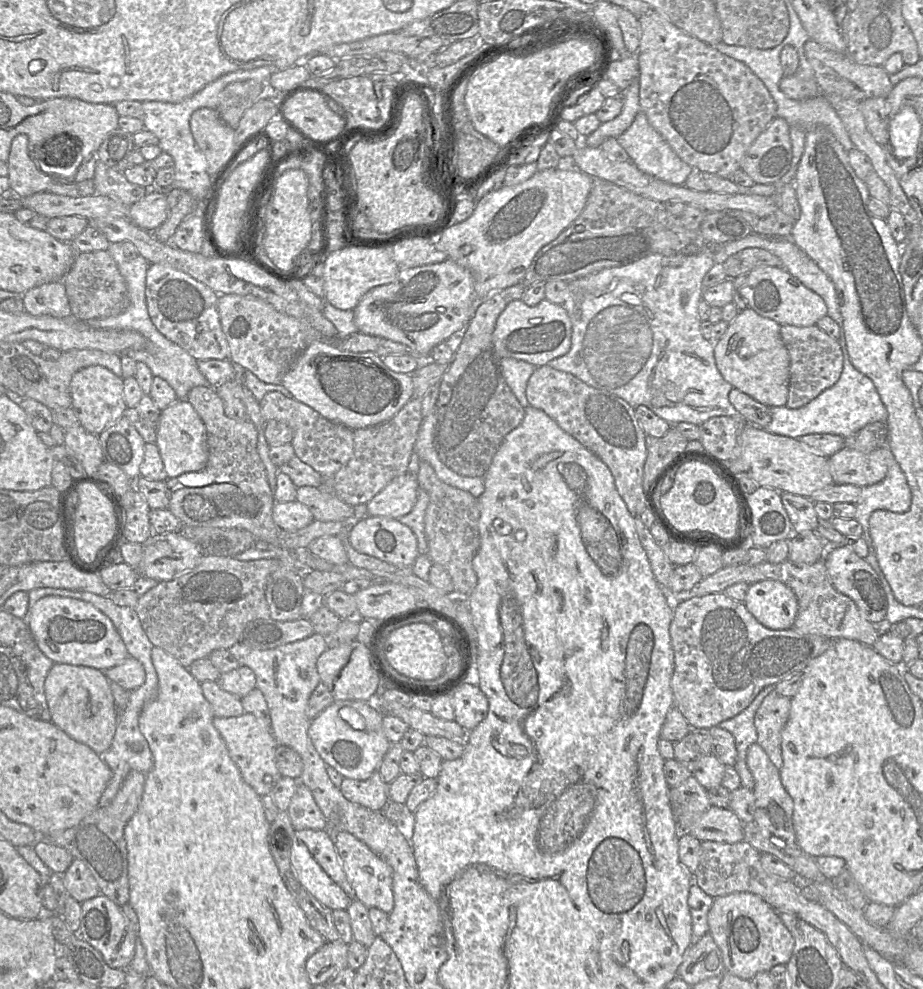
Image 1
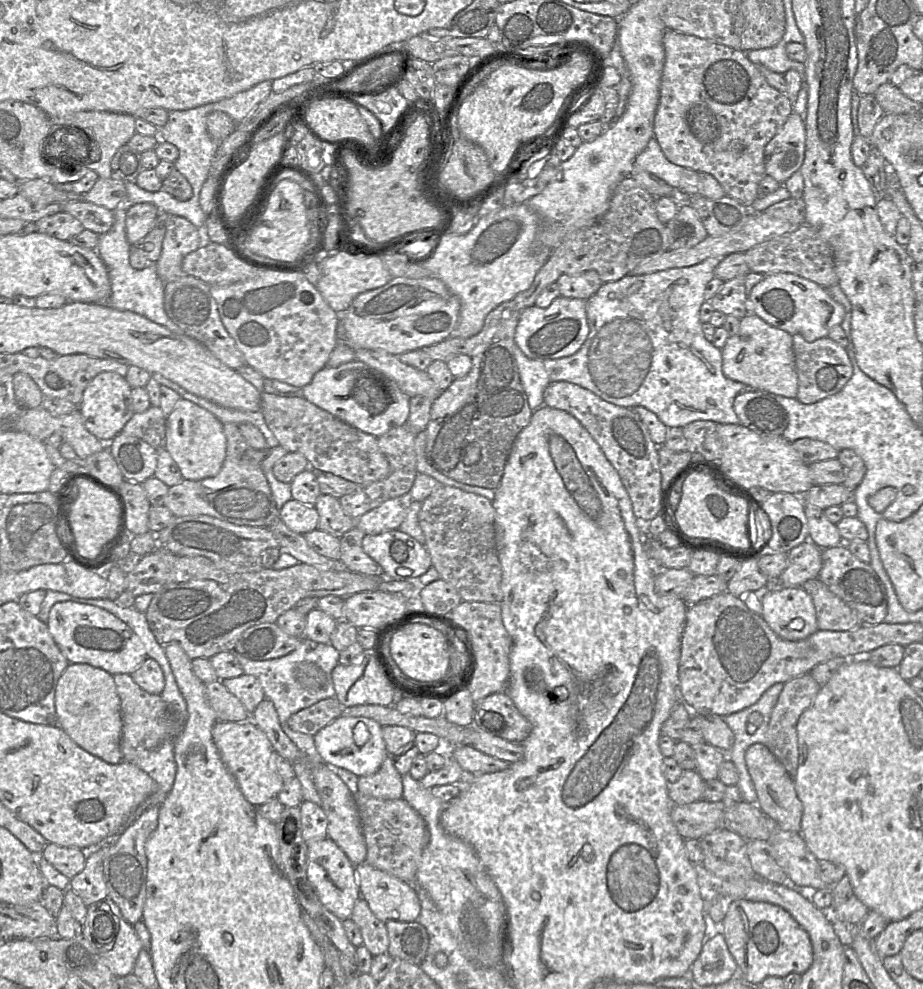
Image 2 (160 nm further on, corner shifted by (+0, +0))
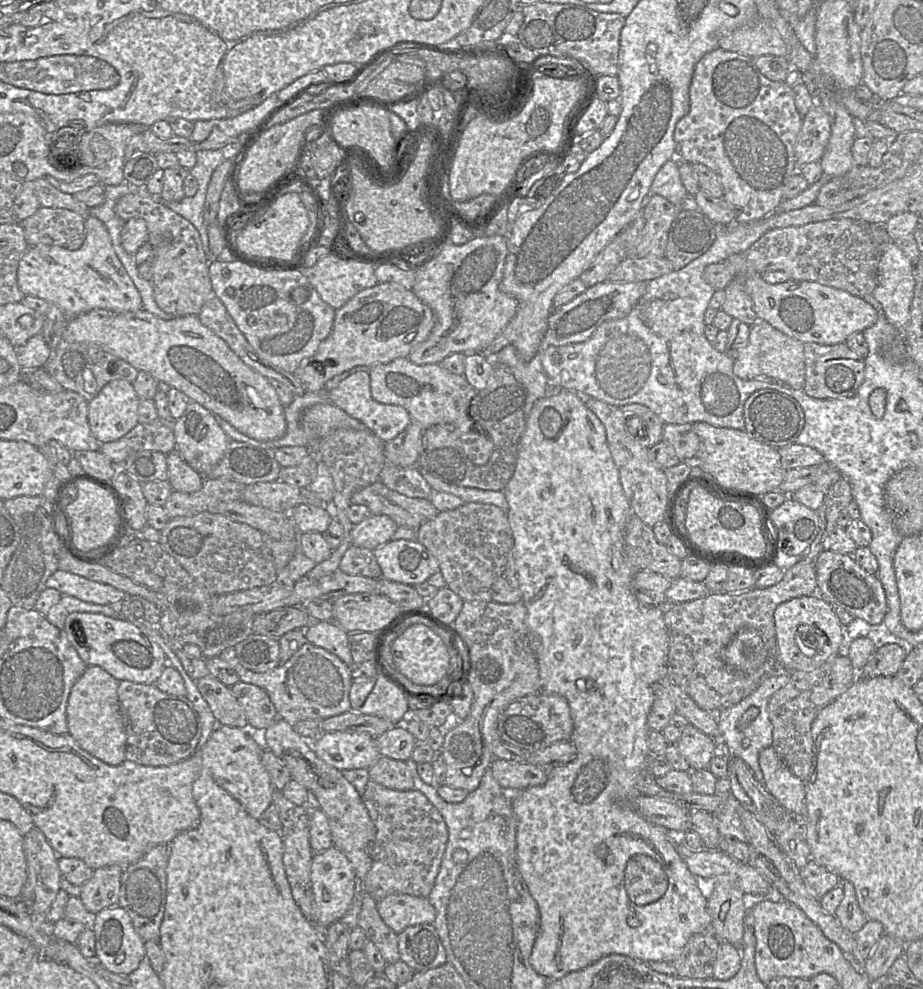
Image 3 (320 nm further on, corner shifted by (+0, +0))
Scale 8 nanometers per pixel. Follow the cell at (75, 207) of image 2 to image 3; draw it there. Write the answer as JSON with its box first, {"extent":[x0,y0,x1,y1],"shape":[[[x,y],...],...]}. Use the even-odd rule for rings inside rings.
{"extent":[33,178,90,217],"shape":[[[44,178],[33,181],[33,190],[41,207],[67,209],[89,217],[90,208],[76,200],[72,195],[63,193],[49,184]]]}

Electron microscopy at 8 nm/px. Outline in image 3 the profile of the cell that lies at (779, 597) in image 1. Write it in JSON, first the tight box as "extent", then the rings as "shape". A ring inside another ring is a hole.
{"extent":[774,596,854,672],"shape":[[[812,596],[793,598],[777,606],[774,612],[778,663],[785,672],[811,671],[828,659],[837,655],[847,656],[848,647],[854,639],[848,638],[846,626],[836,616],[833,606],[823,599]],[[804,646],[813,649],[814,654],[807,656],[802,651]]]}

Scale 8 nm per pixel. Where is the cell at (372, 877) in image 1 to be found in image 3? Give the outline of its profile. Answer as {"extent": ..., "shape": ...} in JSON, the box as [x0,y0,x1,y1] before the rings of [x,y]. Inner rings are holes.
{"extent":[377,894,436,934],"shape":[[[391,894],[377,902],[384,923],[396,934],[419,924],[433,924],[436,911],[428,898],[409,894]]]}

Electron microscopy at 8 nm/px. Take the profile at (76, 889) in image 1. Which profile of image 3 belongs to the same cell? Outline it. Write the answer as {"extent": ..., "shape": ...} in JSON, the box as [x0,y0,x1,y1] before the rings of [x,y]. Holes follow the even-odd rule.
{"extent":[80,864,123,914],"shape":[[[115,864],[95,869],[93,876],[81,886],[80,900],[88,912],[97,914],[104,908],[118,905],[123,866]]]}

